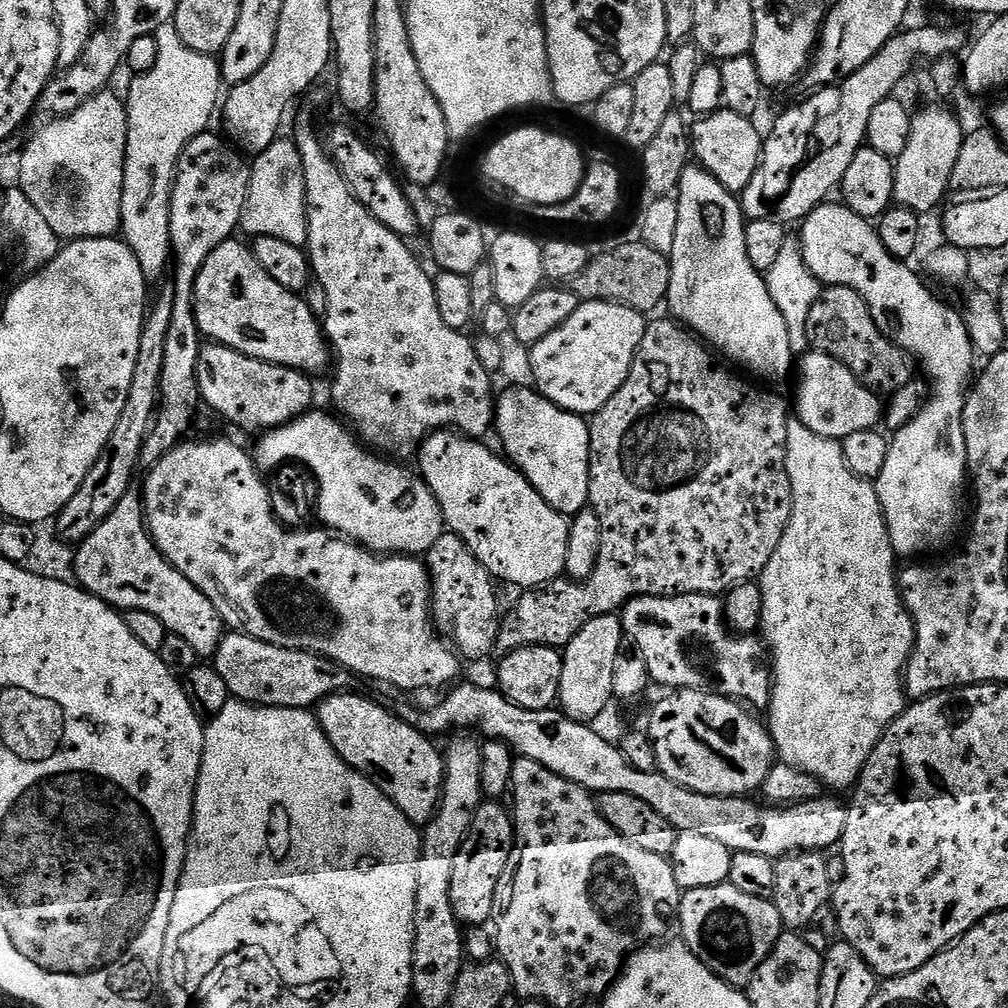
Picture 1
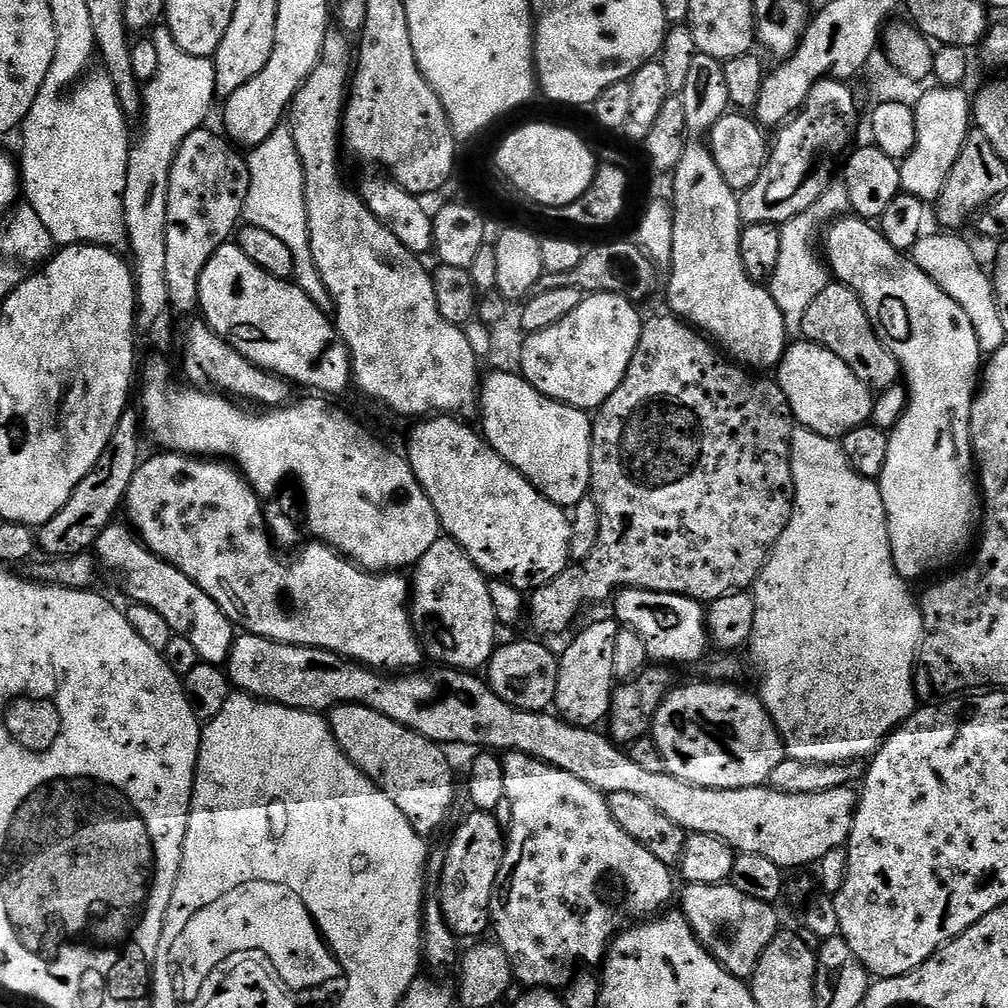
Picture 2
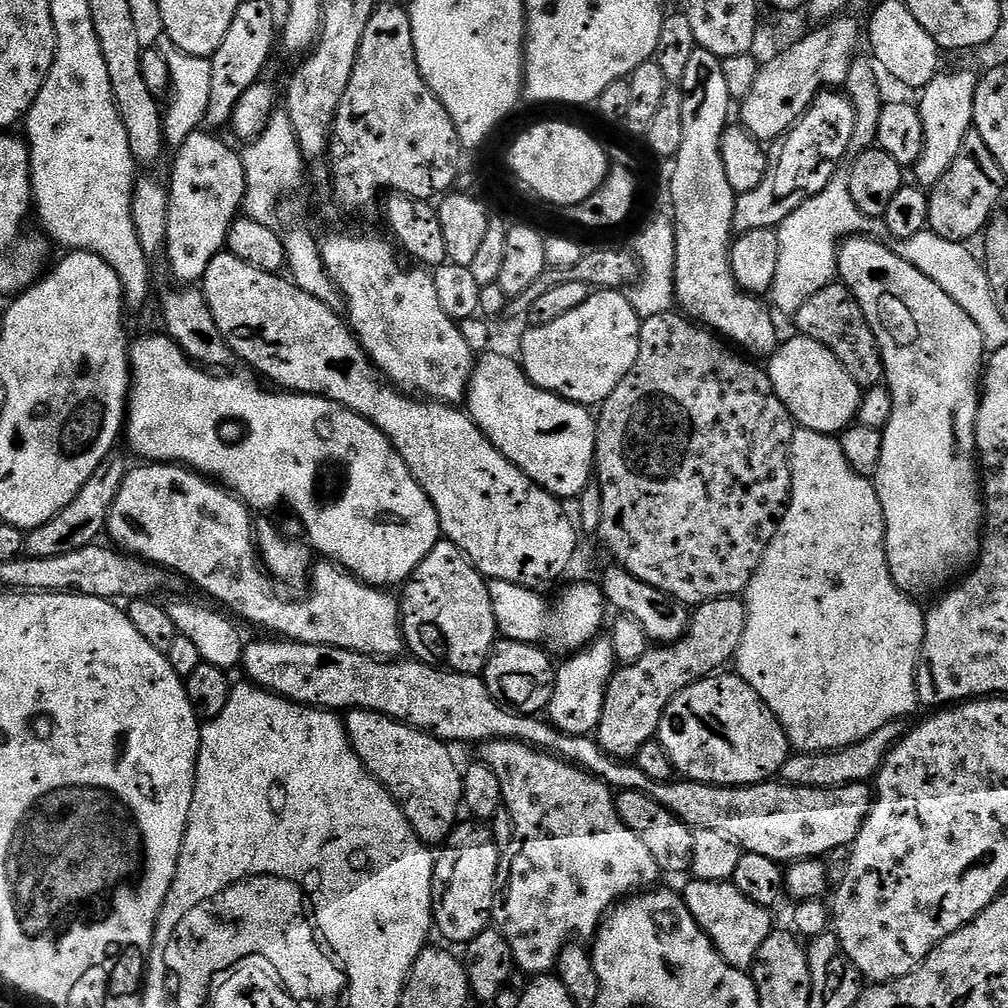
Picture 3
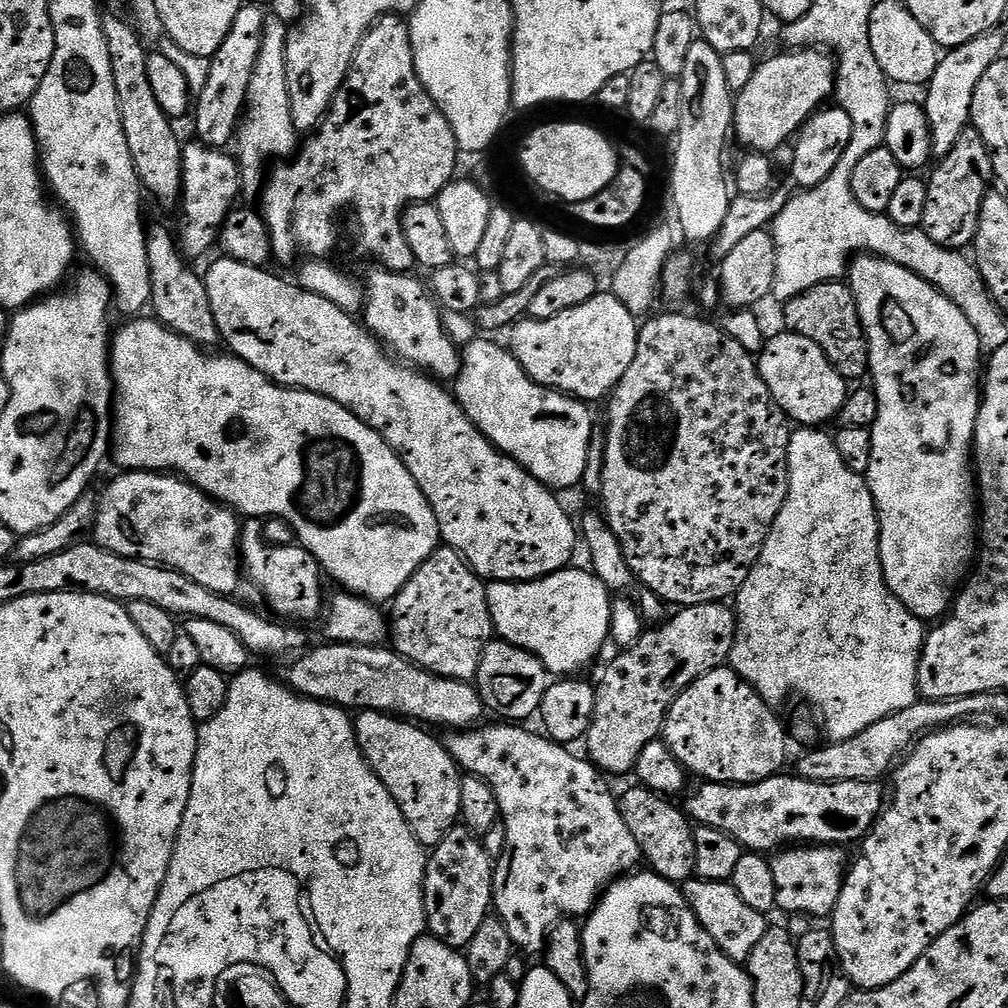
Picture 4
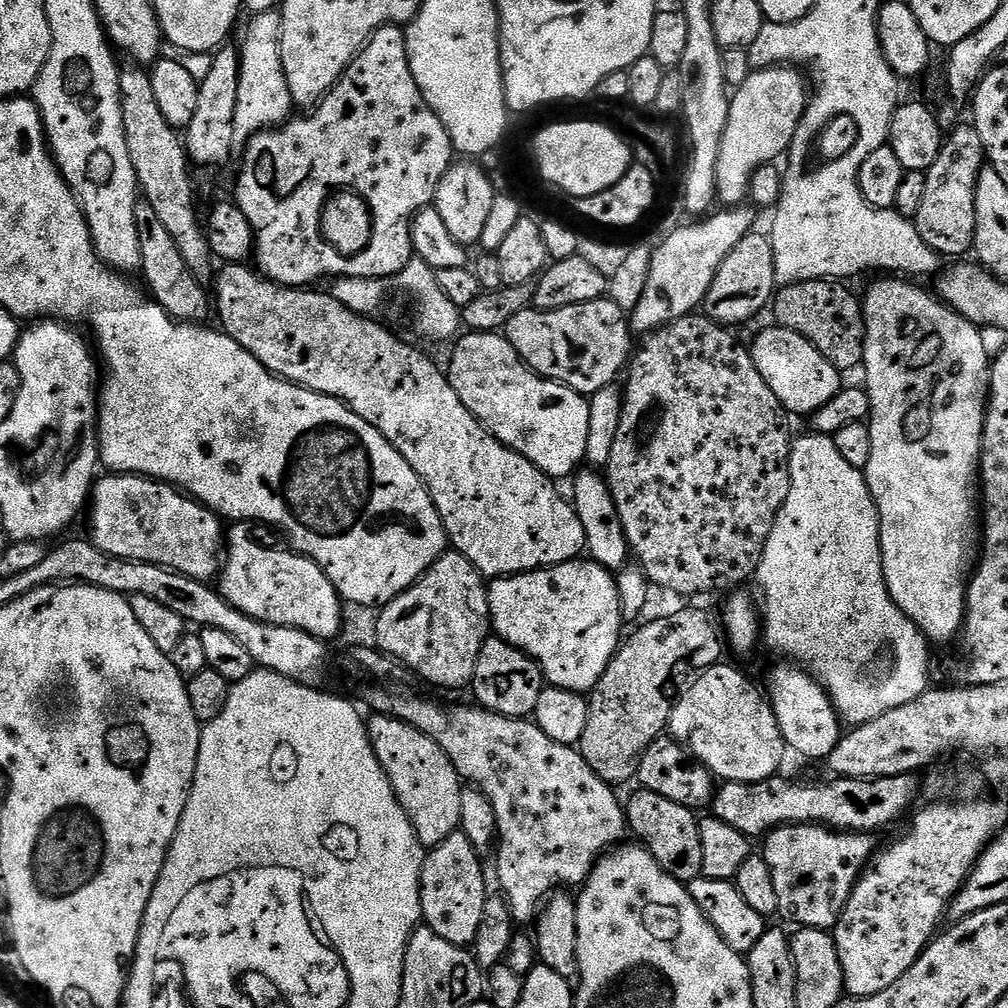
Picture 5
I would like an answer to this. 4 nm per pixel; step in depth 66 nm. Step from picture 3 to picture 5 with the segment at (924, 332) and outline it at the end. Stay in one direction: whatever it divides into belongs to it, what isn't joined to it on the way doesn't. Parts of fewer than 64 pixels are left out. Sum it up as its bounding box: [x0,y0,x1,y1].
[862,278,992,645]

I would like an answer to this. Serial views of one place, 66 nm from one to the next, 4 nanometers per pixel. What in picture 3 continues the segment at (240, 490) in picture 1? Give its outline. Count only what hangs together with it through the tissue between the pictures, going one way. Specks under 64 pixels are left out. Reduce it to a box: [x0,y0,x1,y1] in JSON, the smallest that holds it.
[106,462,405,658]

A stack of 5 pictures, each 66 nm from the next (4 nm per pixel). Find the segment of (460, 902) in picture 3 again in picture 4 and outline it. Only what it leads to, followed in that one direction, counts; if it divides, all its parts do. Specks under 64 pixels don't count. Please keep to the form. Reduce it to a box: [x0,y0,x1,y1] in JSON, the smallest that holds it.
[424,826,494,950]

